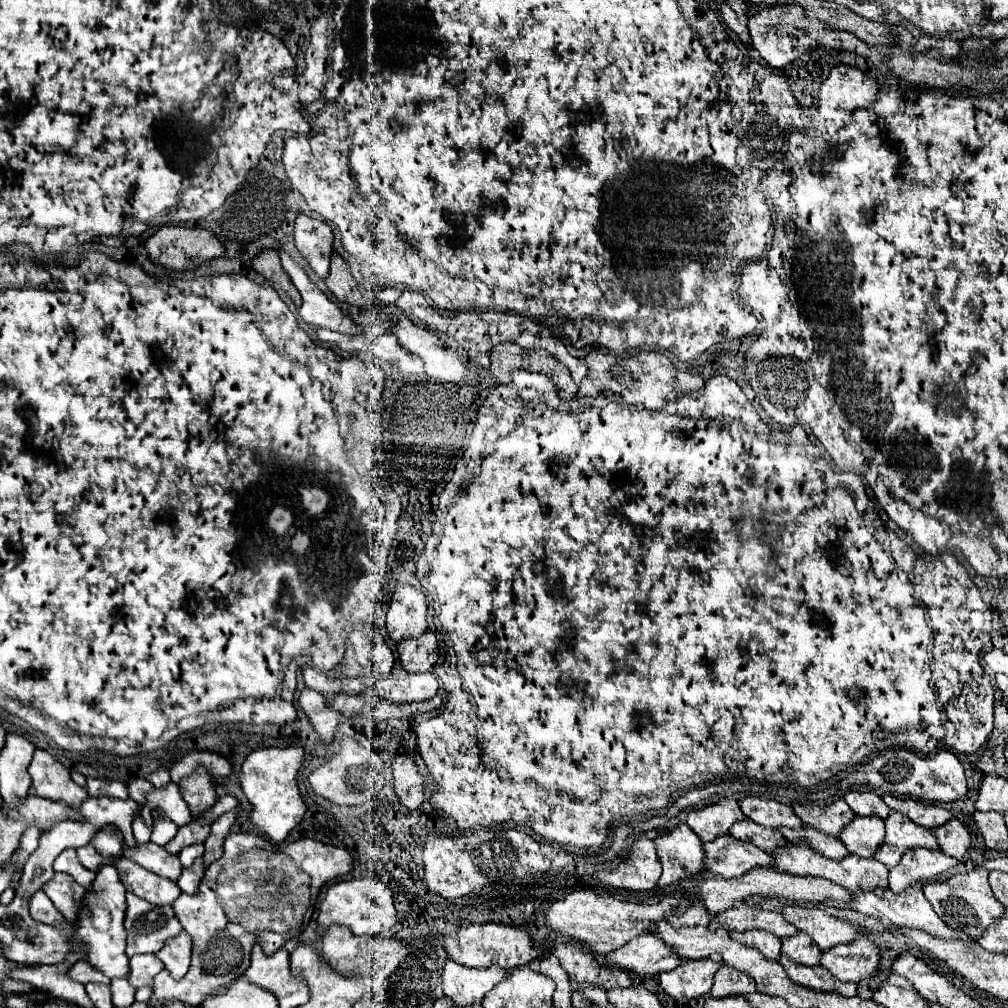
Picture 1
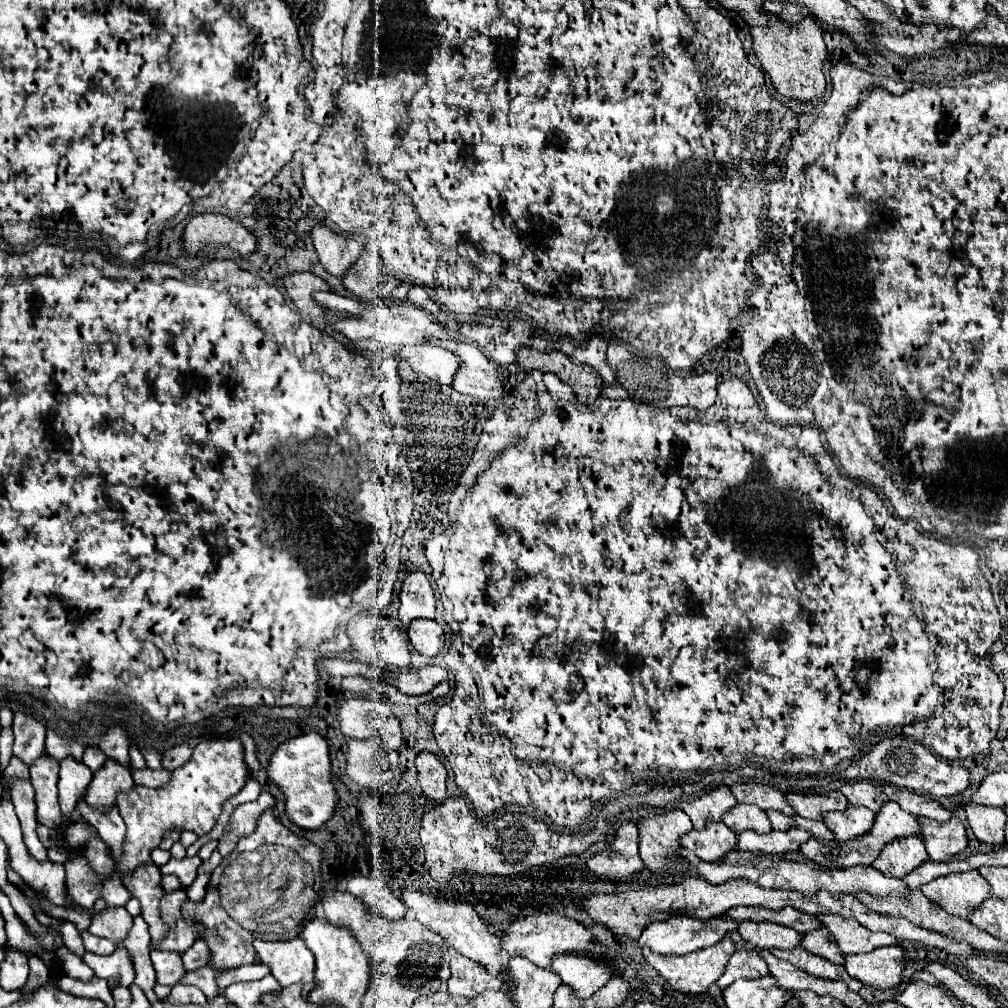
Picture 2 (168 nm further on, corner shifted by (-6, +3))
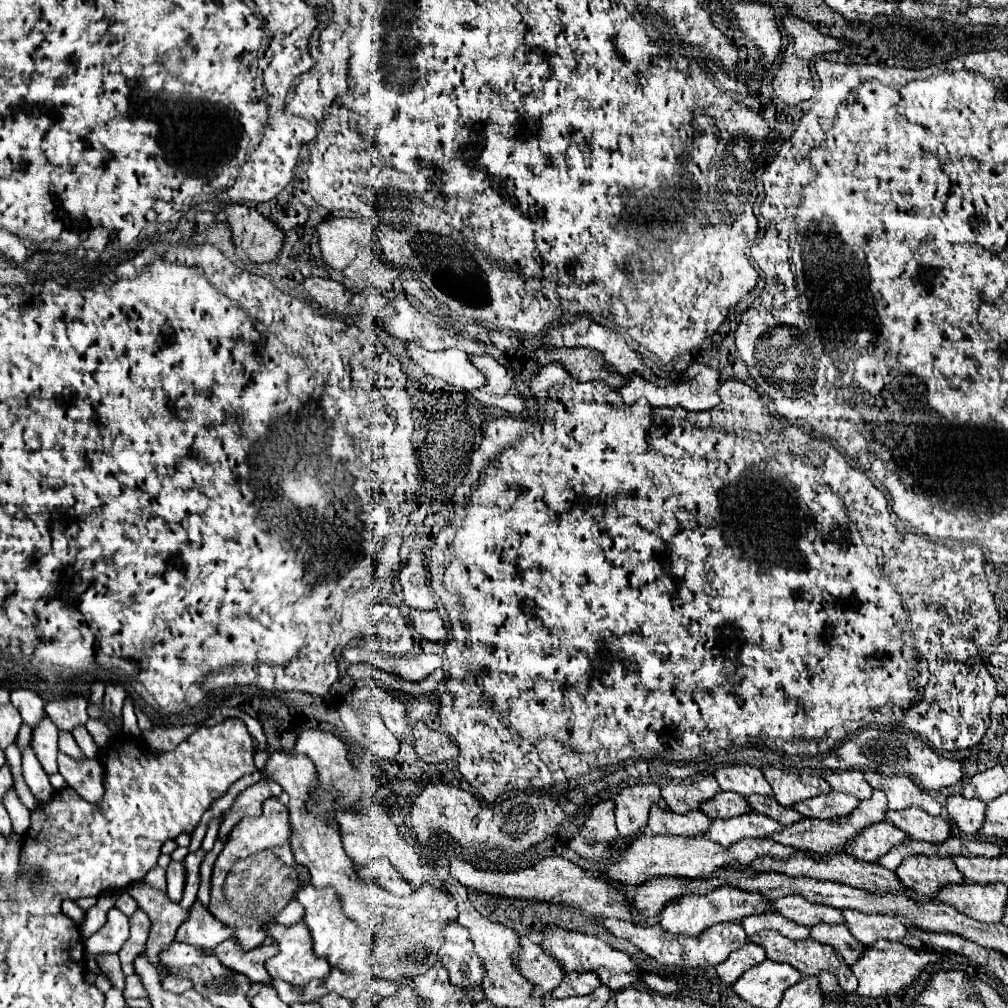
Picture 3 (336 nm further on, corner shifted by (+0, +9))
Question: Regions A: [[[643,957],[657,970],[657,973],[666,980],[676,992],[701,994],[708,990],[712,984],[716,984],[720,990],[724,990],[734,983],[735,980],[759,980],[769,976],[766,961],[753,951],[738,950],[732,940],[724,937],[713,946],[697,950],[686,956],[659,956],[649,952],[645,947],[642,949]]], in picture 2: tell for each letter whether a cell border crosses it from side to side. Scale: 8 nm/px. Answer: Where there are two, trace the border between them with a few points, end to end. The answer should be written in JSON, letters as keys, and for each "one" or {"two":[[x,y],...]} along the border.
{"A":{"two":[[735,950],[725,967],[715,983]]}}

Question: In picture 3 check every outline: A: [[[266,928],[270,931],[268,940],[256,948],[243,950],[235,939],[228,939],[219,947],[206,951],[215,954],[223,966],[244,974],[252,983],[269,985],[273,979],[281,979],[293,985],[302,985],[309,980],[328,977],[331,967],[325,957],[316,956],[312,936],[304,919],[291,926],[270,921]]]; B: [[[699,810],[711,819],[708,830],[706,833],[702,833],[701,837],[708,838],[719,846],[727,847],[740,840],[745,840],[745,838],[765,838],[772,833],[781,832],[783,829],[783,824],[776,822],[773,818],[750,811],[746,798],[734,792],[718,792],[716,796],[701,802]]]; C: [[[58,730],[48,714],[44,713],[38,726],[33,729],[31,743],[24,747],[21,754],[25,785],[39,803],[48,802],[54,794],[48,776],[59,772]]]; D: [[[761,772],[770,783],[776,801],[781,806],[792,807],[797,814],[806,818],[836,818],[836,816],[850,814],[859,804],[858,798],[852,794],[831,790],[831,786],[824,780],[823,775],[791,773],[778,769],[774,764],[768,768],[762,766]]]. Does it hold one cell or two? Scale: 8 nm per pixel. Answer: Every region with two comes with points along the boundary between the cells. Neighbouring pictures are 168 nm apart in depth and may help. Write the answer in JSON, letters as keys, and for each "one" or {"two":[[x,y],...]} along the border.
{"A":{"two":[[269,937],[276,945],[276,952],[265,962],[265,968],[273,978]]},"B":{"two":[[751,811],[733,817],[715,817],[711,820]]},"C":{"two":[[31,743],[30,745],[41,766],[49,774]]},"D":{"two":[[831,790],[827,793],[820,793],[801,799],[790,806]]}}

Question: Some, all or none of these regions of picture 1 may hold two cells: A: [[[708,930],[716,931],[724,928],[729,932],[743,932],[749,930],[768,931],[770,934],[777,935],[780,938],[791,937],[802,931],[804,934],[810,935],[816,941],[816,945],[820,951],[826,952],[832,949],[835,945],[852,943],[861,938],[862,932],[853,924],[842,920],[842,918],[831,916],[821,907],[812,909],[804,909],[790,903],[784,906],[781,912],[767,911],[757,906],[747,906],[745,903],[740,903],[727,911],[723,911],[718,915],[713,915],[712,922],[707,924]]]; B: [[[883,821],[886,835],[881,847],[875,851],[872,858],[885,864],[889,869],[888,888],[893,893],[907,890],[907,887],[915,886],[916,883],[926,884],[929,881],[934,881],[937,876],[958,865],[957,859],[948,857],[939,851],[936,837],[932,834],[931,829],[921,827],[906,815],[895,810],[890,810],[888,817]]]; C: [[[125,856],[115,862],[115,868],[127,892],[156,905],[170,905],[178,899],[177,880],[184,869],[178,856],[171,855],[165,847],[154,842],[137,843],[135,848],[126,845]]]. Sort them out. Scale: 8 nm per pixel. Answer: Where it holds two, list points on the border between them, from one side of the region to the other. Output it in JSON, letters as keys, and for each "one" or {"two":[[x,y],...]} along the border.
{"A":{"two":[[781,911],[781,914],[797,931]]},"B":{"two":[[938,850],[911,847],[889,869]]},"C":{"two":[[125,857],[130,858],[159,876],[176,882]]}}

